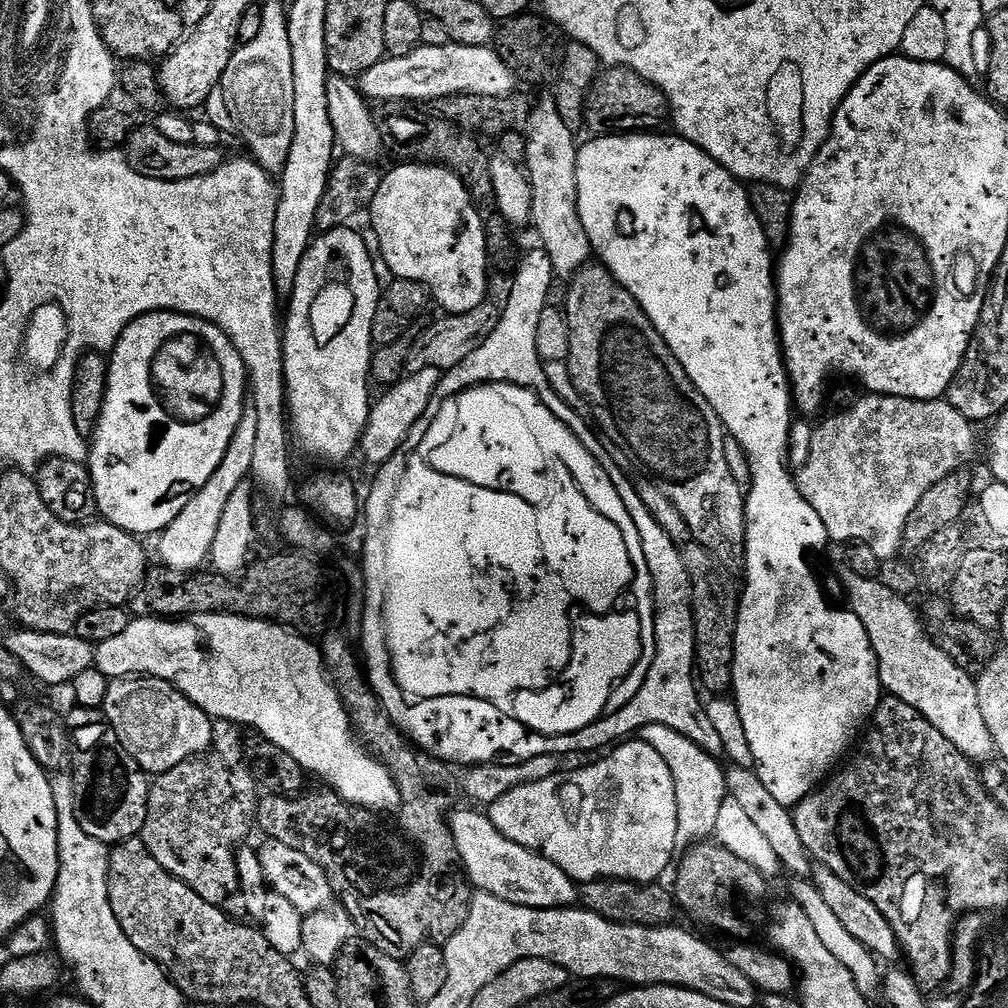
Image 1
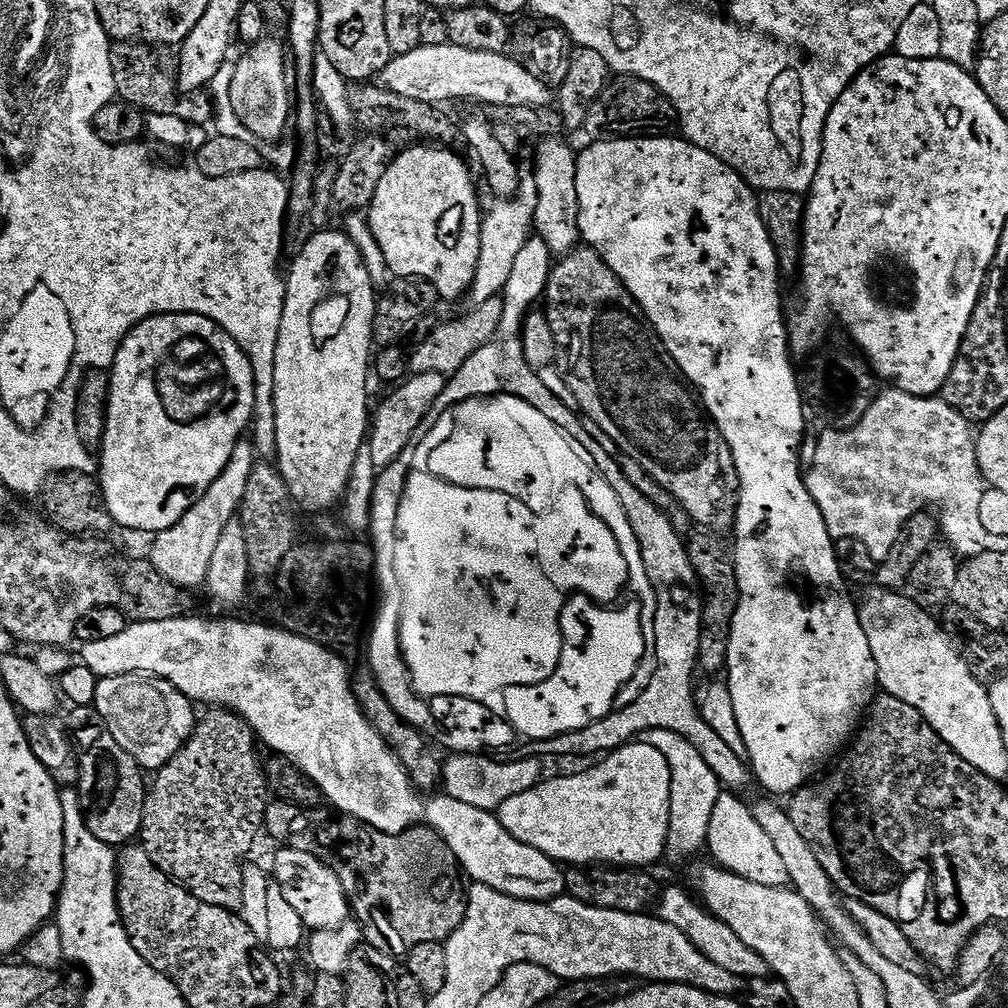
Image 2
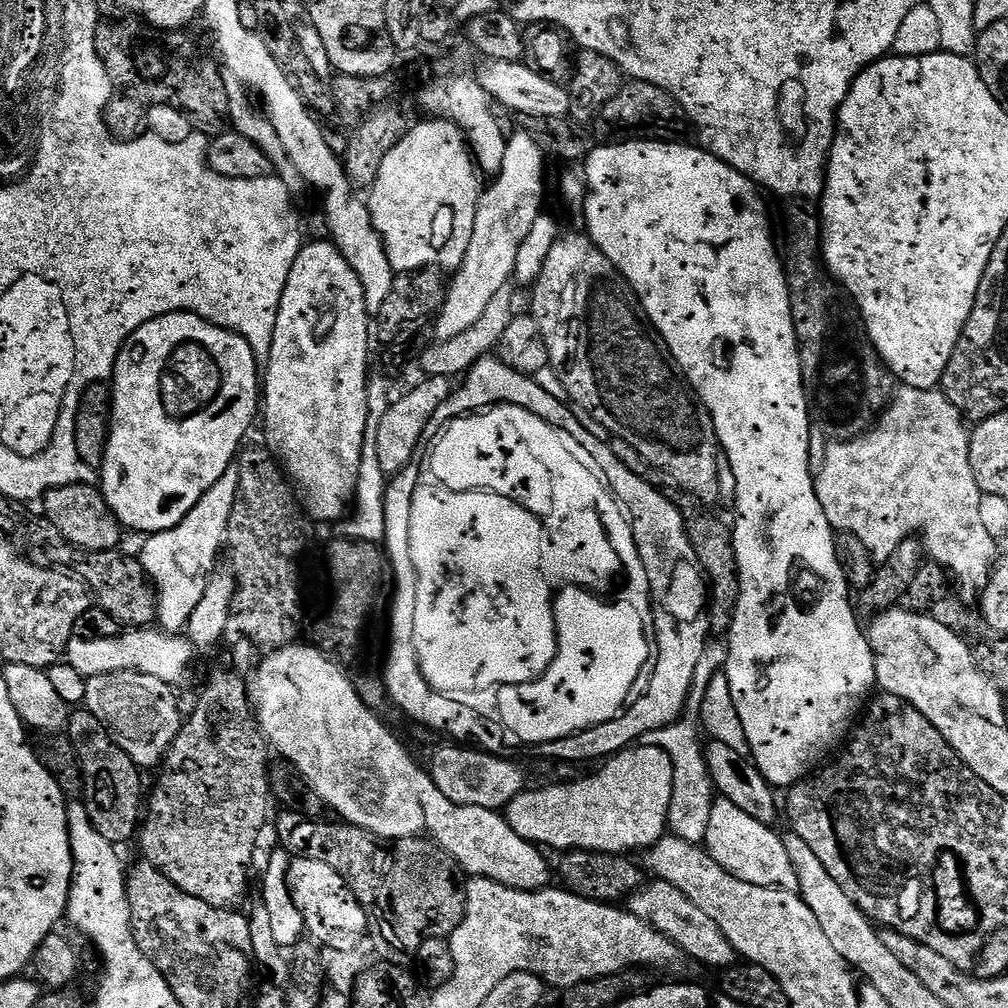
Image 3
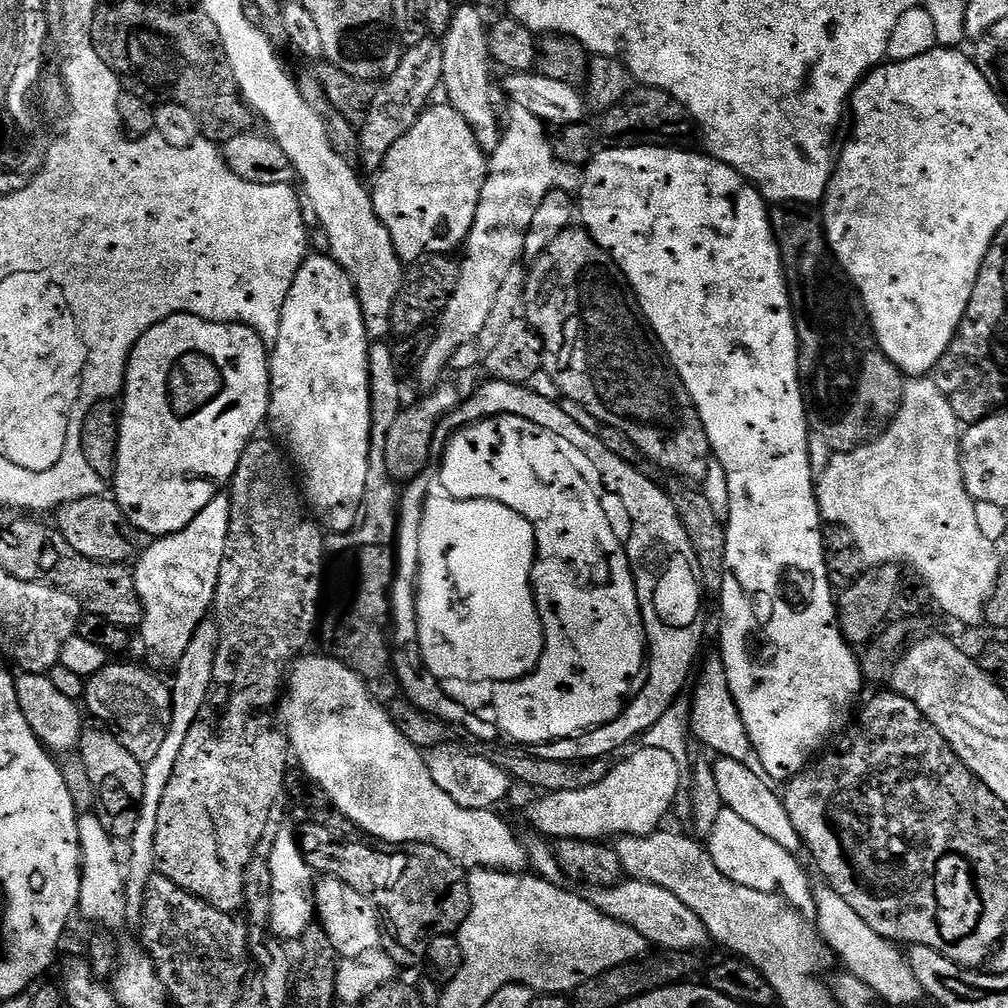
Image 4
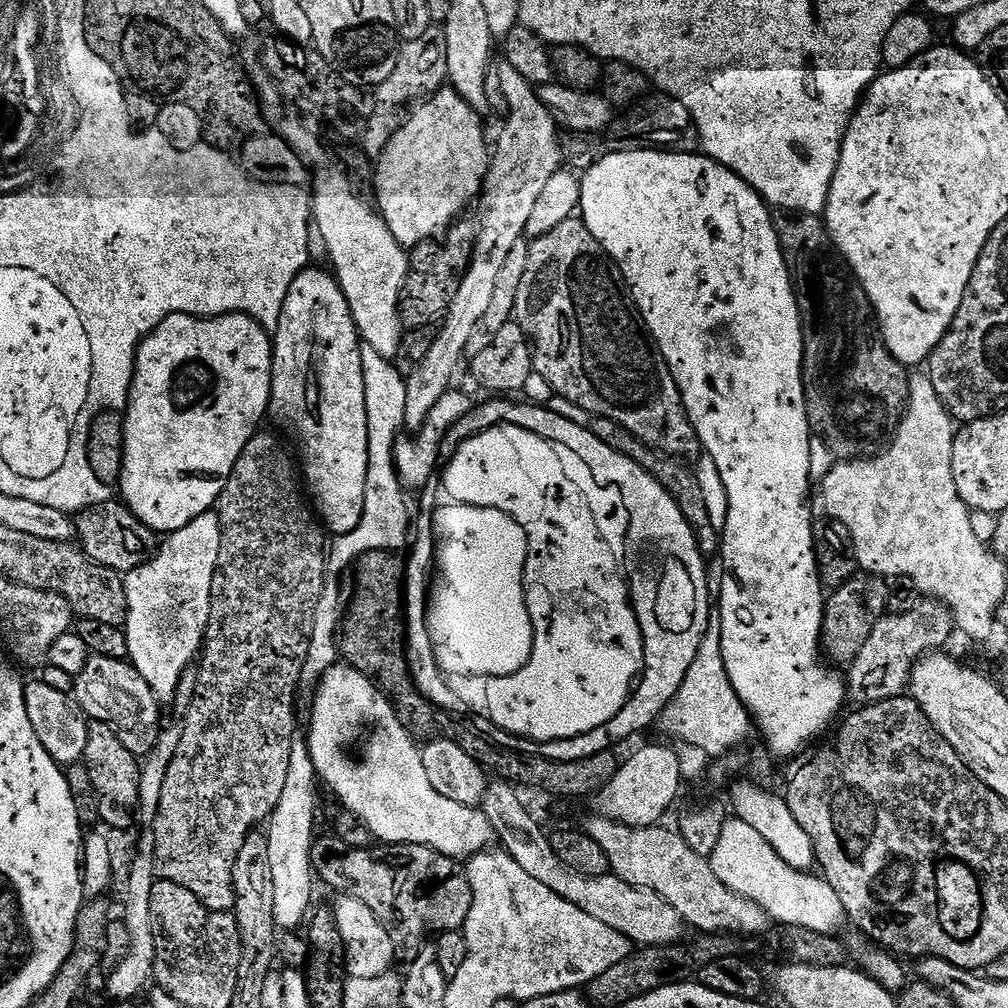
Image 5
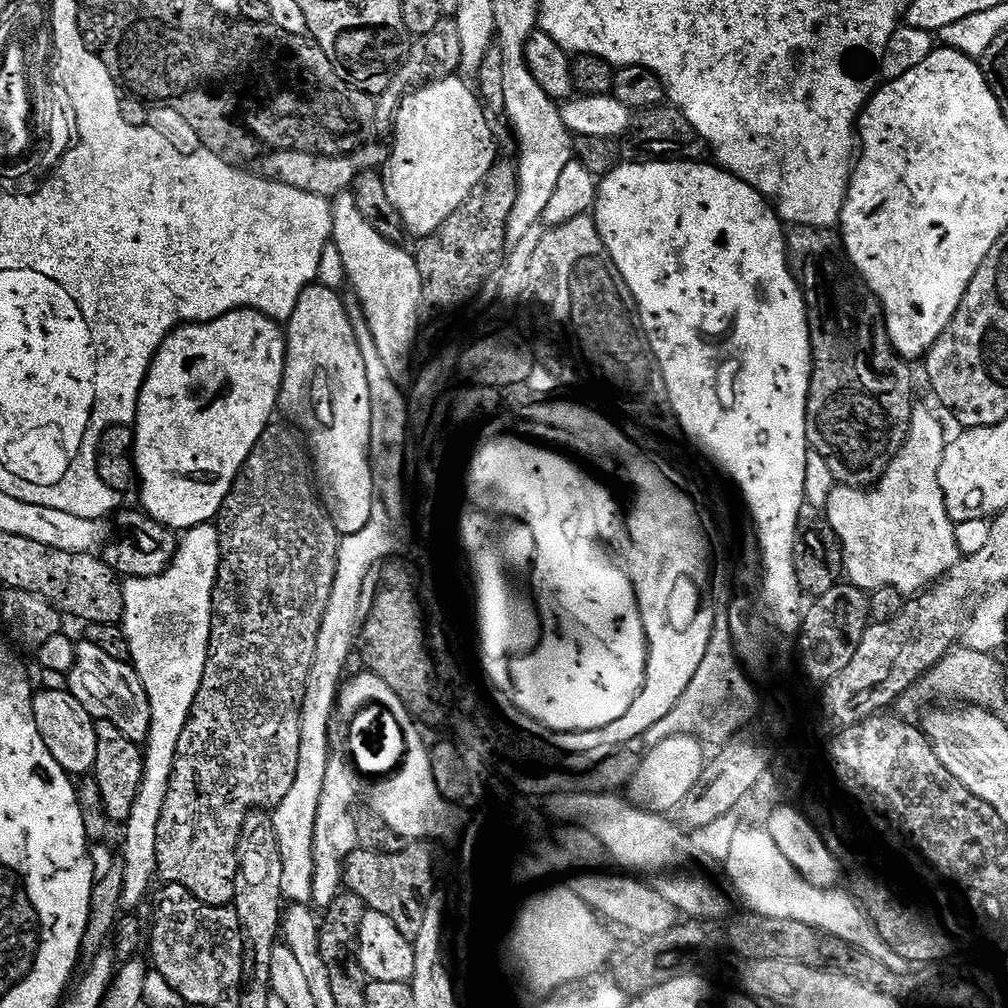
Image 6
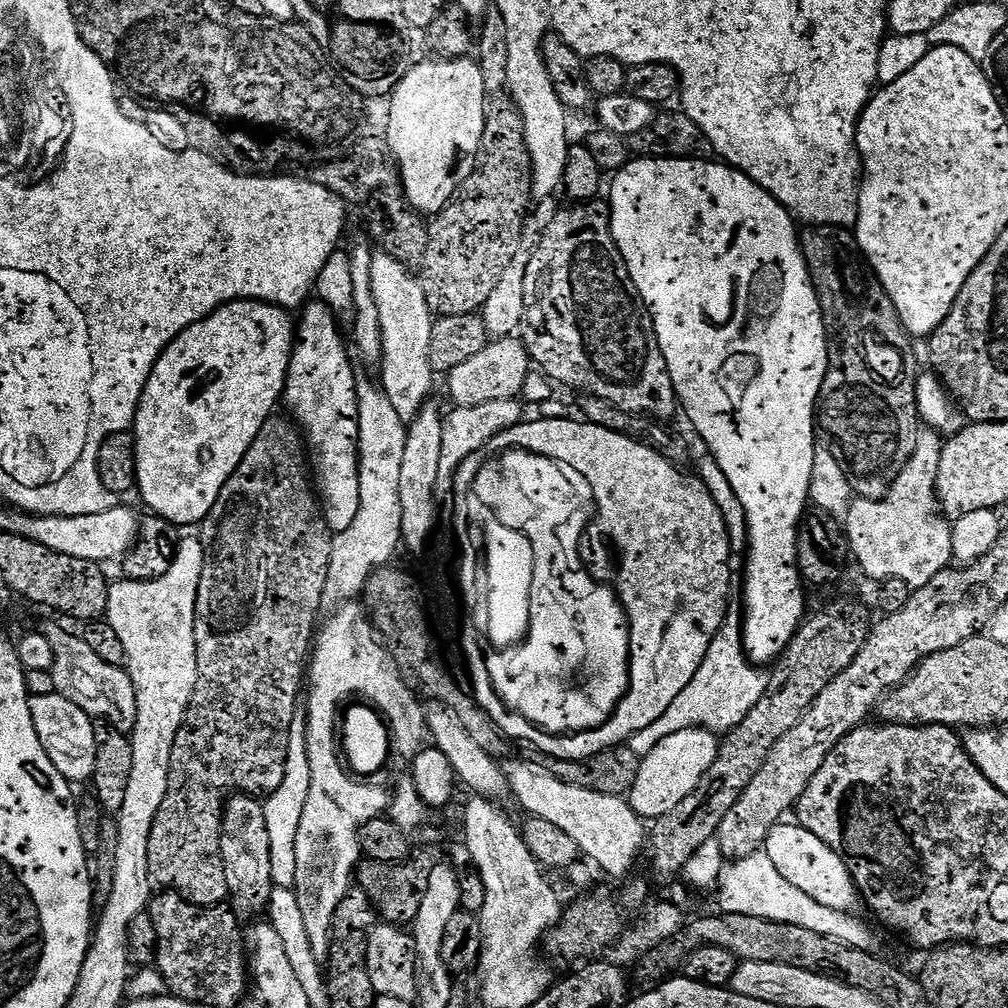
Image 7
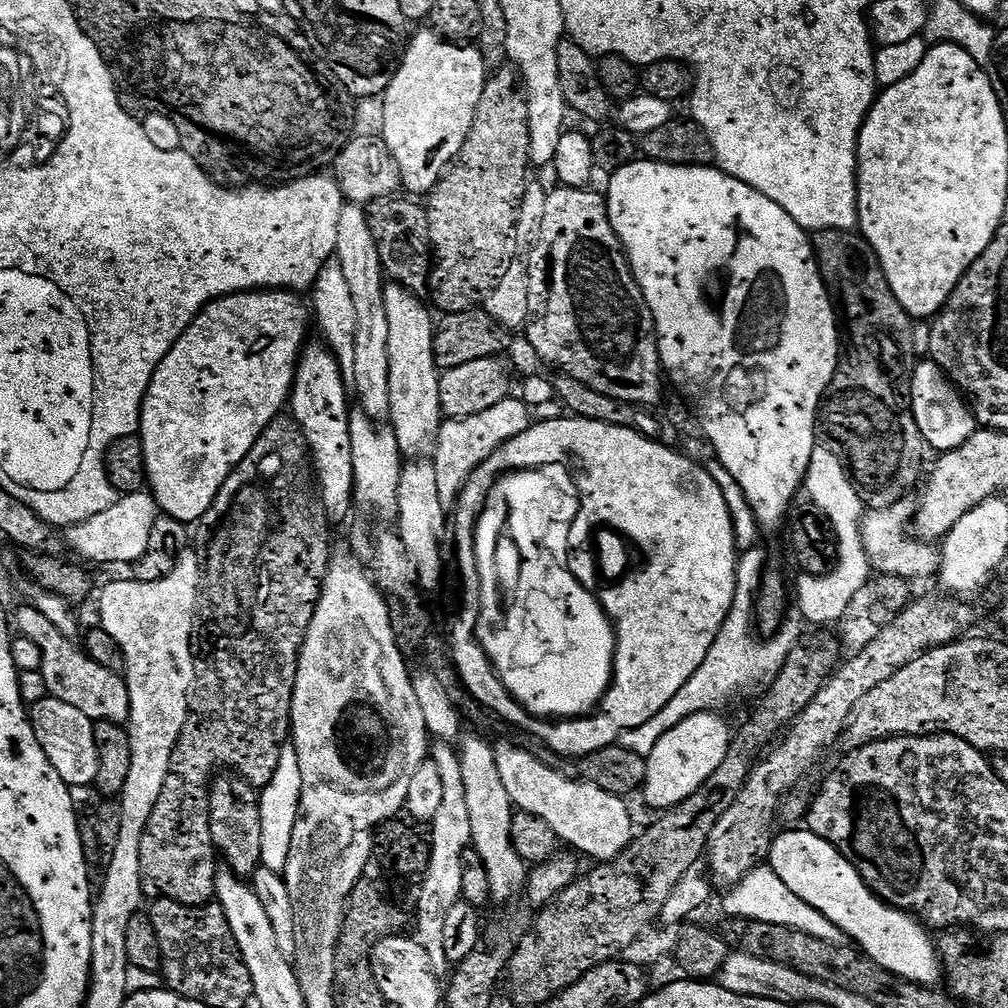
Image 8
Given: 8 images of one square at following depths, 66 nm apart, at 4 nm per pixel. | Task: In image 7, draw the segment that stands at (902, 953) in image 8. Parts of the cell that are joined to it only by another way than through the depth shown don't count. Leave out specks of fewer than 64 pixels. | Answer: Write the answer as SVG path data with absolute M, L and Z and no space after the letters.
M781 822L772 827L768 835L766 855L774 866L778 866L778 874L786 878L786 882L798 886L802 894L810 894L814 902L822 902L822 906L830 906L830 910L839 912L855 913L861 903L860 893L856 890L856 883L853 882L848 872L846 862L822 842L822 838L814 838L810 830L801 828L799 823Z

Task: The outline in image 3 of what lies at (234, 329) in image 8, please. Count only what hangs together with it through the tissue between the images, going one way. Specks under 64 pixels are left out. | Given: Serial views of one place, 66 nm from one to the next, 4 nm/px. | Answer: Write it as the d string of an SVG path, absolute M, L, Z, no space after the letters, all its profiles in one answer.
M171 312L162 314L146 322L138 330L134 330L134 334L125 342L124 349L118 354L116 371L112 373L110 387L112 390L112 429L108 435L104 464L98 469L99 487L104 493L110 510L114 510L114 514L120 519L125 529L133 528L136 532L144 532L143 534L165 532L178 526L178 522L182 522L182 518L186 518L186 514L190 514L190 510L198 506L202 494L206 494L206 490L210 490L210 486L214 486L214 482L222 478L226 469L233 467L245 443L243 442L244 435L251 430L255 420L257 423L258 413L262 408L261 365L257 364L254 350L248 345L244 336L236 332L227 332L224 328L211 324L210 321L204 320L193 312Z

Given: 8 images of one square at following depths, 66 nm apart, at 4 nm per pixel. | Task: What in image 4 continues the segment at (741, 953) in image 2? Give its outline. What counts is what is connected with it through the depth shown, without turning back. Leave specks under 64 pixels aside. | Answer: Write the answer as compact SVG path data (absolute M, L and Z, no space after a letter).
M621 879L619 884L609 888L594 888L587 893L586 899L602 914L638 930L642 938L646 938L649 945L668 952L683 952L696 954L710 944L710 937L706 926L702 926L702 918L685 906L682 901L670 894L670 890L662 890L662 886L654 886L654 882L645 880Z

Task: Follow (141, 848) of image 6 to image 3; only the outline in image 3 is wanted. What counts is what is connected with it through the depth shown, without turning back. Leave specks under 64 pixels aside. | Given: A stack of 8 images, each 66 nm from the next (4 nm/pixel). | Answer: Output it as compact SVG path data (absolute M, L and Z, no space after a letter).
M239 467L226 469L222 478L202 494L198 506L165 532L153 532L147 537L144 549L138 552L140 565L156 590L156 619L163 631L180 634L187 629L188 619L194 614L198 602L202 602L202 594L206 594L208 580L217 571L216 559L222 556L226 544L230 514L234 510L234 502L238 498L240 485Z

